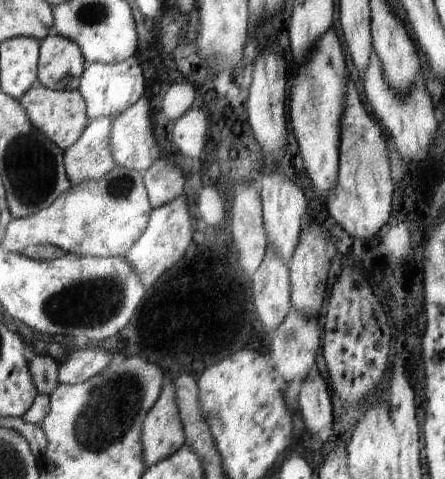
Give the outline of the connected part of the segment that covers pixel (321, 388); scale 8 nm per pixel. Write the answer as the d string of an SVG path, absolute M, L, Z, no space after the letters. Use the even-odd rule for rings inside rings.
M314 366L310 374L301 381L300 411L306 427L318 435L328 423L332 423L332 400L328 384Z

